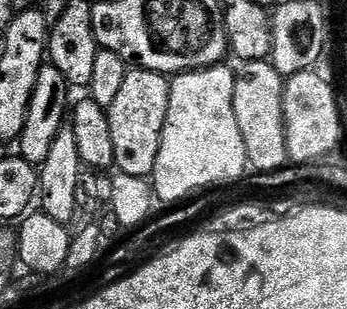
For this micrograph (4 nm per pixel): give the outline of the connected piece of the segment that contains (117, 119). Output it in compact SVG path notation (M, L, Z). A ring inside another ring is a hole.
M129 69L125 80L109 106L109 128L111 142L115 145L113 158L116 170L132 177L146 178L152 176L155 161L159 157L159 145L163 137L163 125L167 117L169 104L170 80L157 71Z

